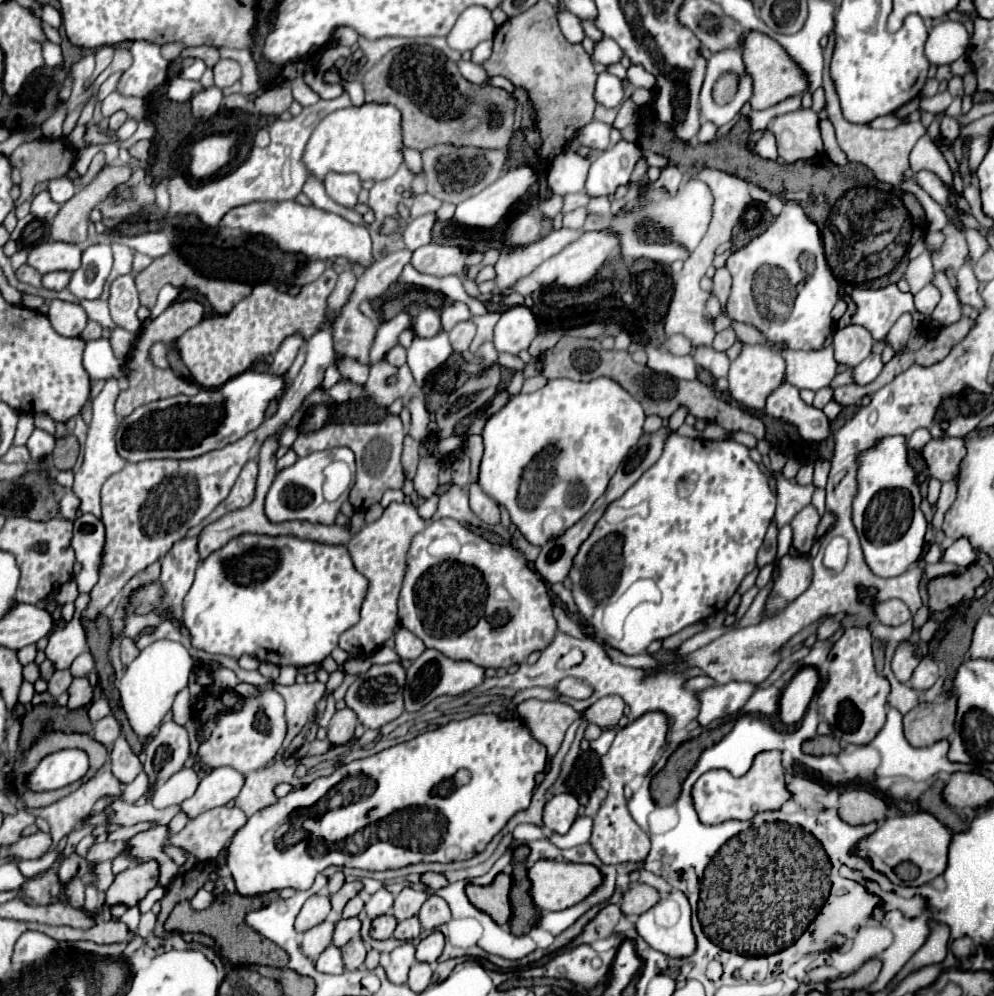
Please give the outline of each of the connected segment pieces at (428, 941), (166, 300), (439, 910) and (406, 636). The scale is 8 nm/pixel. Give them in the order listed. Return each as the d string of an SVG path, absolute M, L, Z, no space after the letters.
M433 932L429 934L425 940L419 942L417 946L417 960L419 962L427 962L427 964L433 964L437 962L437 958L441 956L443 952L443 934L441 932Z
M163 286L163 290L159 292L159 300L157 300L157 304L155 304L155 308L151 310L151 318L155 318L155 316L159 316L169 304L173 304L175 300L177 300L177 296L181 294L181 288L173 288L173 286Z
M429 896L429 900L419 910L419 920L425 930L435 930L451 920L451 910L441 896Z
M399 628L399 632L395 634L395 650L397 650L399 658L415 660L425 650L425 644L413 632L409 632L405 628Z

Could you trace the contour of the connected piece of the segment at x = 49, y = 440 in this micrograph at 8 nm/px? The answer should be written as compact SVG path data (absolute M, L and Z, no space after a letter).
M35 428L33 434L27 440L27 448L31 452L31 460L33 462L41 462L41 460L45 460L45 458L49 458L53 454L55 436L51 436L51 434Z

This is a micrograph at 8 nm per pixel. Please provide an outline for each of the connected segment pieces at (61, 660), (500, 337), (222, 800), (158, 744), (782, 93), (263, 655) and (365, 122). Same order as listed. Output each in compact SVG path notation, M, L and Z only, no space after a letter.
M81 594L75 600L75 616L73 616L73 620L67 622L57 632L53 632L51 638L49 638L49 644L45 648L45 654L53 662L53 668L55 670L69 668L73 664L73 660L87 646L87 642L85 642L85 630L81 626L81 616L83 616L83 610L85 610L87 602L89 602L89 596L87 594Z
M513 306L505 310L495 326L493 344L497 352L519 354L529 348L531 340L537 336L537 318L527 306Z
M229 766L215 768L199 782L195 794L185 802L181 802L181 812L193 818L199 816L201 812L225 806L233 798L237 798L241 786L243 786L243 776L235 768Z
M173 720L165 722L155 734L153 742L145 748L143 772L149 776L149 788L145 796L149 798L155 788L163 786L175 772L179 772L191 754L191 742L185 728L177 726Z
M747 32L747 40L743 48L745 48L743 50L745 66L753 78L753 98L751 98L753 110L771 108L791 96L803 94L805 88L809 88L809 80L805 80L805 72L801 72L801 68L793 64L793 58L773 38L759 32Z
M243 534L233 538L231 542L227 542L223 548L215 550L209 558L201 560L195 572L195 582L189 590L189 594L183 600L183 610L185 610L185 628L191 632L191 642L195 648L201 648L205 652L211 654L225 654L225 656L233 656L239 658L243 654L251 654L255 658L259 658L261 662L271 662L277 666L309 666L315 662L321 662L325 656L331 654L331 650L337 646L339 636L351 628L353 624L357 624L359 620L359 608L363 602L367 590L367 580L353 568L351 556L347 552L347 548L343 544L319 544L319 542L309 542L309 540L301 540L295 536L257 536L257 534Z
M363 104L331 112L315 128L305 148L305 166L319 180L327 172L355 172L361 180L387 180L403 162L401 112L393 104Z

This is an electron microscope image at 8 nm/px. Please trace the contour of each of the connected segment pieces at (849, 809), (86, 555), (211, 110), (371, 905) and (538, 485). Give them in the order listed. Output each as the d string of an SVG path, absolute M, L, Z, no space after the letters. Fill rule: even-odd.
M847 790L839 798L839 816L851 824L861 826L869 822L881 822L887 818L887 804L867 790Z
M81 514L73 522L71 548L75 550L75 558L81 562L81 566L99 570L103 538L105 538L103 522L99 518L95 518L93 514Z
M217 86L205 88L205 90L197 92L191 98L191 110L199 118L209 118L209 116L213 116L219 110L221 98L223 98L223 94L221 94L221 90Z
M385 888L377 890L377 892L367 900L367 904L365 904L367 916L373 920L373 918L377 918L377 916L391 914L391 910L393 910L393 900L395 900L395 896L393 896L391 892L387 892Z
M601 376L597 380L589 382L575 382L569 378L557 378L549 380L543 388L531 394L517 394L511 398L497 414L493 414L483 430L483 444L485 452L479 464L479 486L487 496L491 496L499 506L503 506L511 522L519 528L519 532L525 536L527 542L535 546L545 546L547 536L543 534L543 520L551 512L561 512L565 520L565 528L573 526L589 508L593 502L605 494L605 488L613 474L617 472L621 460L627 456L629 448L637 444L637 440L643 434L645 424L645 412L641 404L621 388L615 380ZM531 460L555 460L545 462L551 464L549 468L541 468L541 474L531 470ZM559 486L565 488L559 498L553 500L553 504L545 504L545 498L551 496L551 488Z

